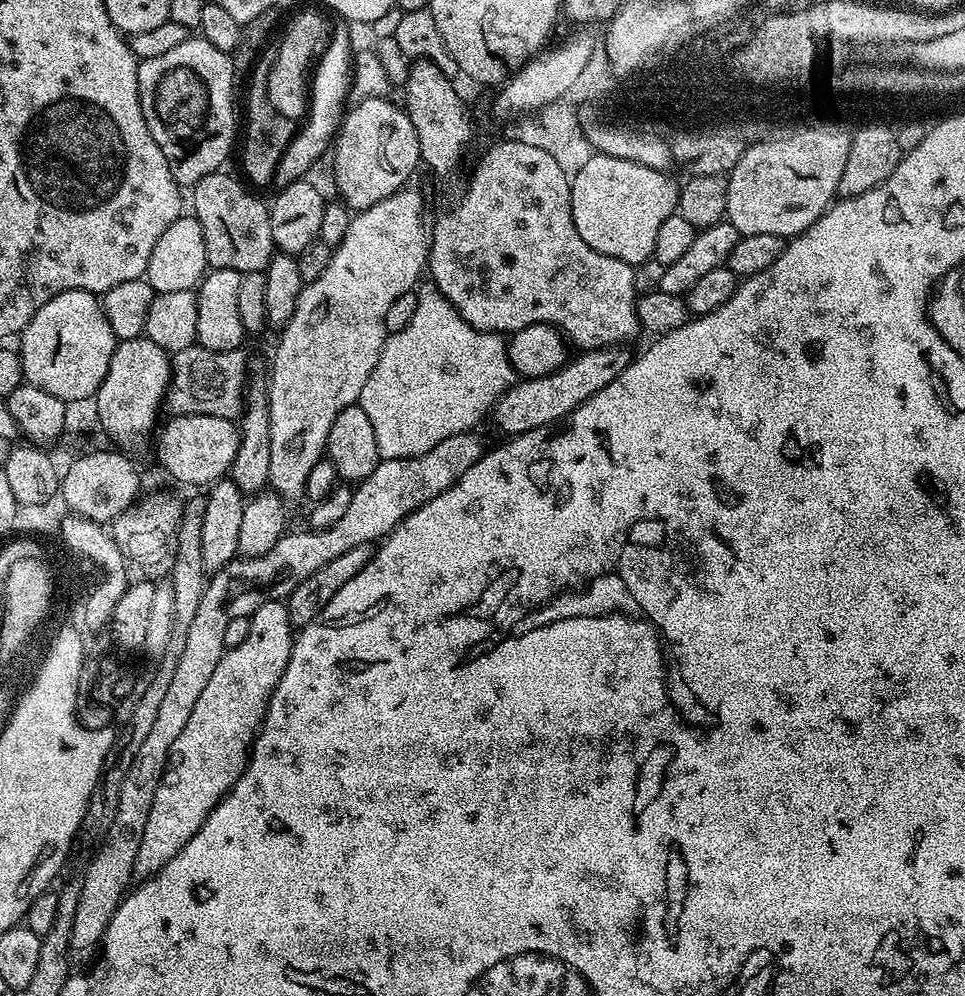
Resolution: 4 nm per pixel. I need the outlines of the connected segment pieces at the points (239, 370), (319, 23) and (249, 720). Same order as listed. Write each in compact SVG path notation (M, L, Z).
M198 343L190 345L186 350L178 350L172 357L172 377L168 383L166 408L172 416L189 416L202 414L214 418L226 418L235 421L244 407L246 389L250 383L248 376L248 356L243 347L234 350L206 350Z
M323 11L320 12L298 13L289 22L288 29L285 30L280 44L275 45L276 57L274 58L274 66L270 66L266 94L270 106L274 106L274 110L278 110L278 114L286 114L286 118L290 118L293 122L308 115L312 73L332 37L330 20L323 16L323 14L325 15Z
M268 600L260 604L248 621L250 630L246 633L245 641L225 651L214 674L210 674L210 682L206 682L194 710L190 710L190 718L182 734L178 734L174 741L168 764L160 775L158 790L154 794L154 806L150 806L150 818L146 818L146 834L142 834L138 858L134 858L132 875L137 881L146 880L162 870L162 866L166 866L166 862L170 862L170 858L174 858L174 854L178 854L178 850L182 850L182 846L186 846L186 842L190 842L190 838L202 830L206 818L220 805L220 799L227 796L236 785L248 765L252 741L256 738L260 723L264 721L270 698L286 670L286 662L290 662L294 639L294 625L284 600Z

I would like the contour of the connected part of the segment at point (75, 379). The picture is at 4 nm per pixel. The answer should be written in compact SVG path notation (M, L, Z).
M70 290L58 294L50 298L50 302L46 302L46 306L42 306L38 314L34 314L34 318L30 318L30 322L18 337L18 351L22 358L25 381L65 402L91 401L106 378L106 370L110 370L110 358L117 343L114 330L110 330L110 322L106 322L104 305L98 299L97 293Z

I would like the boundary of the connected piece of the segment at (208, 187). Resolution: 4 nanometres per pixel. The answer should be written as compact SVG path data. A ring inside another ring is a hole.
M221 170L206 174L206 178L202 178L191 189L190 208L206 238L208 267L225 268L241 274L263 272L274 255L272 221L268 219L269 205L251 196L247 192L249 189L239 179L236 181L226 173Z

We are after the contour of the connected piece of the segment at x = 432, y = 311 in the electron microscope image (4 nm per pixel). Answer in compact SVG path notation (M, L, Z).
M435 286L427 287L421 287L416 292L418 306L408 325L391 333L384 341L378 366L374 366L370 378L366 378L366 386L362 386L358 401L374 426L374 438L378 438L381 460L421 456L454 434L473 431L477 427L475 424L486 420L500 401L500 395L514 383L505 337L470 326Z

